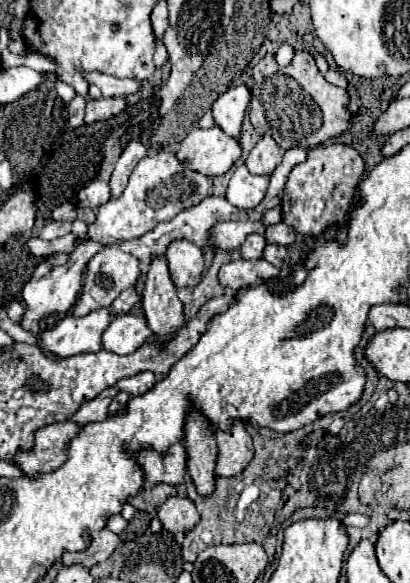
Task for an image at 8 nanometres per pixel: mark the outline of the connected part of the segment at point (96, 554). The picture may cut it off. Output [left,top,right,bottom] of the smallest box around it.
[63,527,121,567]

